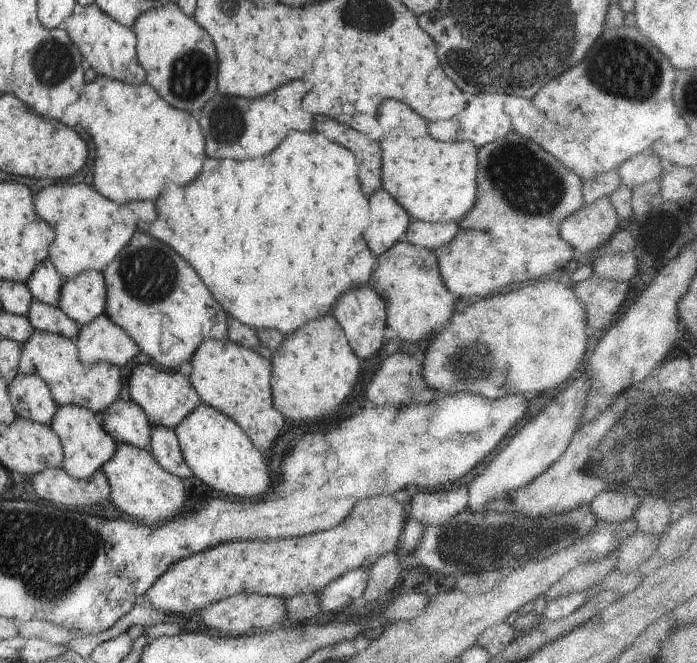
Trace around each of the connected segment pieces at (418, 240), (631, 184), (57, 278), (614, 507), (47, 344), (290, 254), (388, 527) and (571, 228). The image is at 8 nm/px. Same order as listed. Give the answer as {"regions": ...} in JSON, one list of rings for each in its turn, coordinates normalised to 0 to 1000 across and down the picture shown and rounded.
{"regions":[[[[590,333],[582,345],[580,362],[623,379],[630,371],[643,368],[659,347],[660,341],[654,333],[641,336]]],[[[931,226],[901,238],[882,259],[890,265],[891,278],[907,287],[927,275],[943,273],[954,250],[956,246]]],[[[63,391],[49,404],[36,430],[49,451],[80,463],[88,431],[95,421],[80,407],[72,391]]],[[[864,741],[844,766],[858,786],[881,789],[907,780],[917,760],[918,754],[911,747],[890,741]]],[[[50,498],[46,507],[30,520],[27,561],[39,566],[56,567],[75,591],[75,600],[86,612],[115,612],[141,627],[158,609],[172,603],[174,588],[178,587],[175,567],[169,551],[151,546],[118,549],[112,537],[108,514],[96,507],[80,502],[57,501]]],[[[416,199],[410,211],[399,217],[399,223],[370,241],[310,241],[296,238],[287,265],[267,278],[267,281],[250,281],[238,278],[230,290],[230,296],[221,305],[184,305],[184,314],[195,320],[195,347],[204,347],[224,362],[241,368],[247,377],[253,377],[261,389],[275,401],[290,425],[298,431],[298,437],[310,452],[319,459],[319,465],[329,477],[336,477],[347,489],[356,489],[362,495],[390,495],[400,498],[409,505],[419,504],[430,489],[439,489],[453,478],[465,477],[475,471],[478,459],[482,459],[485,448],[501,434],[527,430],[531,422],[541,388],[535,380],[528,380],[528,371],[519,359],[522,344],[528,341],[529,300],[519,290],[516,275],[511,268],[512,244],[508,231],[501,225],[485,220],[482,214],[473,214],[465,202],[453,199]]],[[[544,747],[516,754],[491,790],[456,805],[445,805],[436,811],[413,811],[413,814],[362,814],[362,817],[316,821],[287,836],[275,836],[267,845],[250,848],[201,906],[227,922],[280,929],[281,923],[293,920],[296,914],[346,894],[402,899],[402,902],[418,902],[435,894],[456,894],[496,863],[534,854],[544,840],[548,842],[557,833],[567,833],[575,816],[572,810],[587,783],[584,772],[584,763],[568,757],[562,747]]],[[[862,297],[848,308],[839,306],[828,320],[805,333],[802,356],[828,379],[828,385],[838,385],[869,368],[888,347],[890,332],[881,311],[877,308],[875,299]]]]}

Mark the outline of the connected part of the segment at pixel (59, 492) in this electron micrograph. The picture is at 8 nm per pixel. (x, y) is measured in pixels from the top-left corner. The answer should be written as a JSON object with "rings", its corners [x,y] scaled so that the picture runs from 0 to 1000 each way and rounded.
{"rings":[[[88,704],[69,706],[46,719],[46,736],[55,751],[86,763],[132,763],[158,754],[158,730],[145,709],[126,724],[109,724]]]}

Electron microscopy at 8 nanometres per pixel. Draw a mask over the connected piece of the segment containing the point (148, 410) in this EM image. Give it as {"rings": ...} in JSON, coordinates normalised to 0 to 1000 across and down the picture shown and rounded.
{"rings":[[[199,549],[191,555],[188,563],[181,585],[187,594],[187,603],[202,618],[207,618],[218,644],[232,643],[250,647],[290,609],[284,591],[273,581],[271,570],[263,567],[255,558],[235,561],[235,558],[227,558],[215,549]]]}

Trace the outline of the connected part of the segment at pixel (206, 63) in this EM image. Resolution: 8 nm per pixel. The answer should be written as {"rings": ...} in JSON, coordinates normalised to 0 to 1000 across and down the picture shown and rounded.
{"rings":[[[254,5],[237,6],[230,12],[201,20],[201,24],[194,27],[188,44],[197,54],[197,89],[208,106],[208,124],[250,163],[283,173],[293,157],[310,143],[311,78],[298,50],[281,36],[274,24],[264,21]]]}

